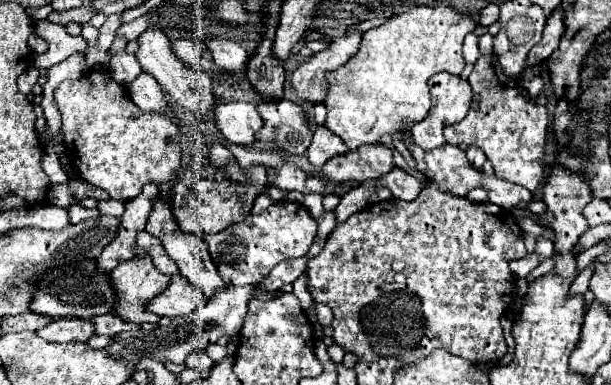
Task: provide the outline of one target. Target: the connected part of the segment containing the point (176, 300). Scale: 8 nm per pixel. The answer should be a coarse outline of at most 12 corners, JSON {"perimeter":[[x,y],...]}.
{"perimeter":[[180,273],[150,301],[160,317],[184,317],[204,305],[202,293]]}

